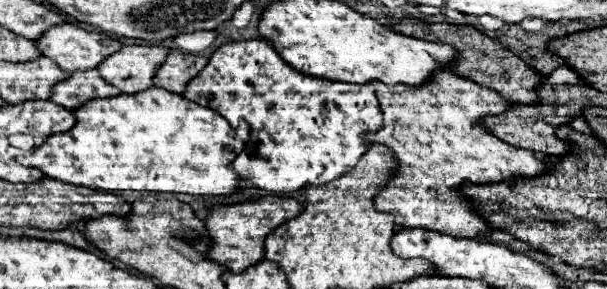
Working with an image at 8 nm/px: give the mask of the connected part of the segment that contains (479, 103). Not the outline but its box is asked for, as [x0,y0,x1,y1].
[367,70,545,238]

